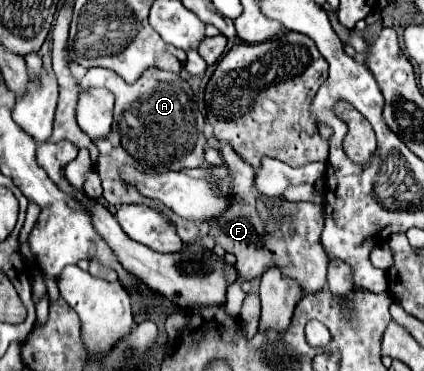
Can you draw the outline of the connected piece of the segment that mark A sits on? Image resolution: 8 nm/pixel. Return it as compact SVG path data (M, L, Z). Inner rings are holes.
M93 67L87 71L81 83L105 87L115 95L113 127L109 135L95 141L95 147L99 149L99 165L95 165L95 171L101 177L103 197L107 203L117 203L117 207L125 201L149 203L149 199L123 191L121 179L117 175L121 165L133 165L141 171L165 171L165 165L169 171L199 167L205 149L205 137L201 133L205 119L197 119L191 85L179 75L149 67L135 83L125 83L115 71Z

